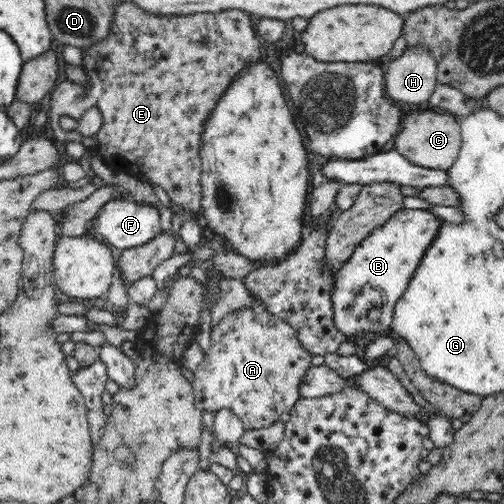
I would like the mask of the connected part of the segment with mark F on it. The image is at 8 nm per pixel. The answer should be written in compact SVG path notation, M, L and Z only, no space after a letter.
M132 199L109 200L98 212L95 222L96 233L99 237L112 244L118 250L144 246L162 232L160 229L160 216L158 210L150 205L138 205Z

